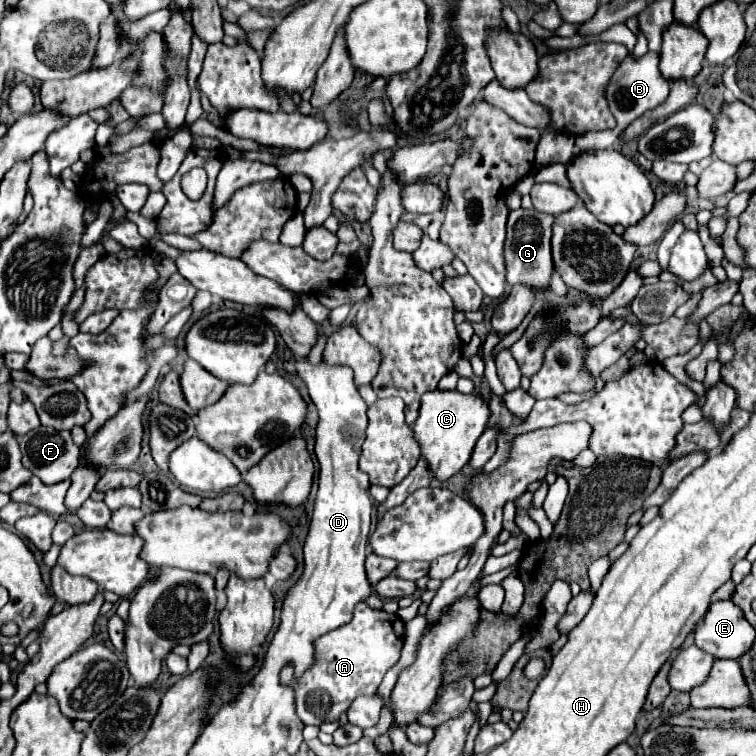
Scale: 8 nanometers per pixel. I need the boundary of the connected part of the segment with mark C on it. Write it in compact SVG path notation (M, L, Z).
M426 392L422 396L420 416L414 422L414 440L420 444L422 458L428 470L438 482L450 480L458 474L470 460L476 440L482 436L490 418L490 408L482 402L480 394L460 394L460 392Z

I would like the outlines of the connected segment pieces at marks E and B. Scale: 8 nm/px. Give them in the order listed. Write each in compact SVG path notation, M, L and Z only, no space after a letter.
M730 600L712 602L694 630L694 644L716 658L736 660L752 642L754 628Z
M646 52L638 60L628 56L620 64L618 72L614 72L606 92L608 92L608 100L610 100L610 110L612 110L612 114L616 118L616 128L610 130L608 134L612 134L614 140L616 140L638 116L642 116L646 110L652 110L652 108L660 106L668 98L670 80L666 80L658 70L658 54L656 52Z

